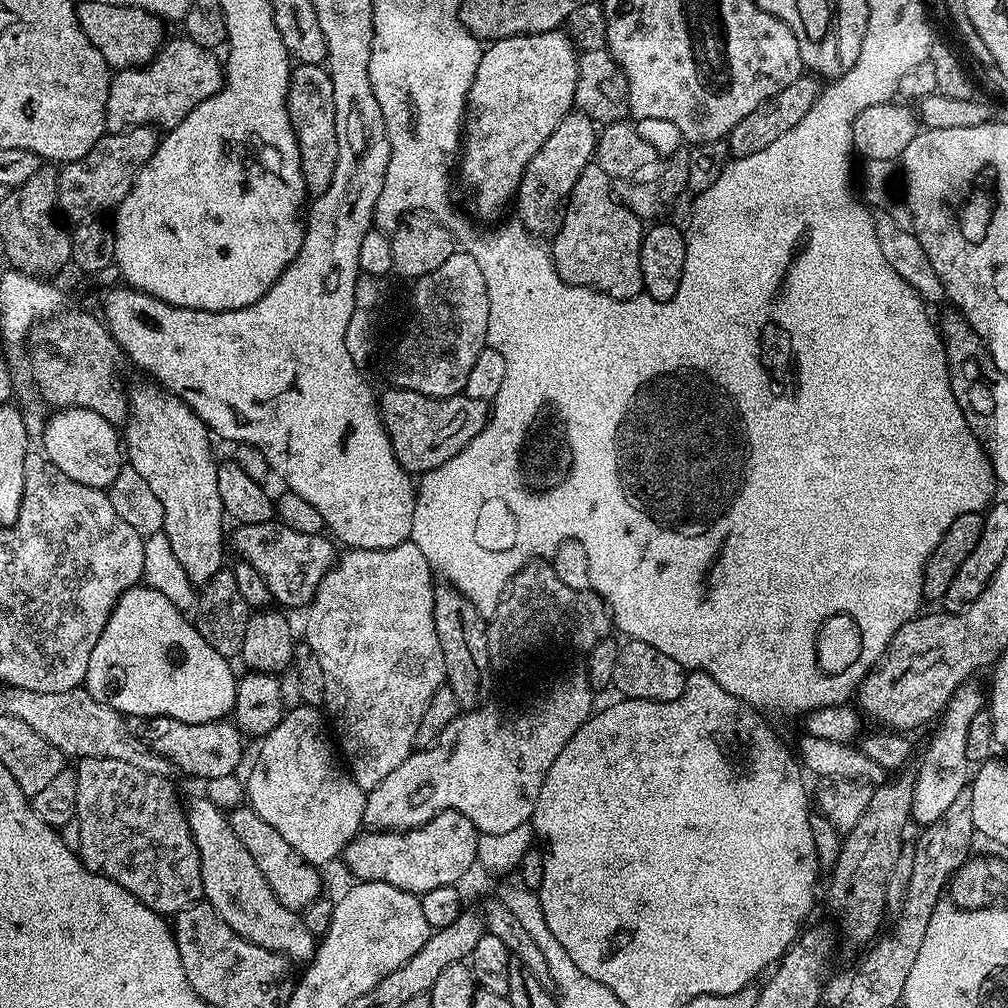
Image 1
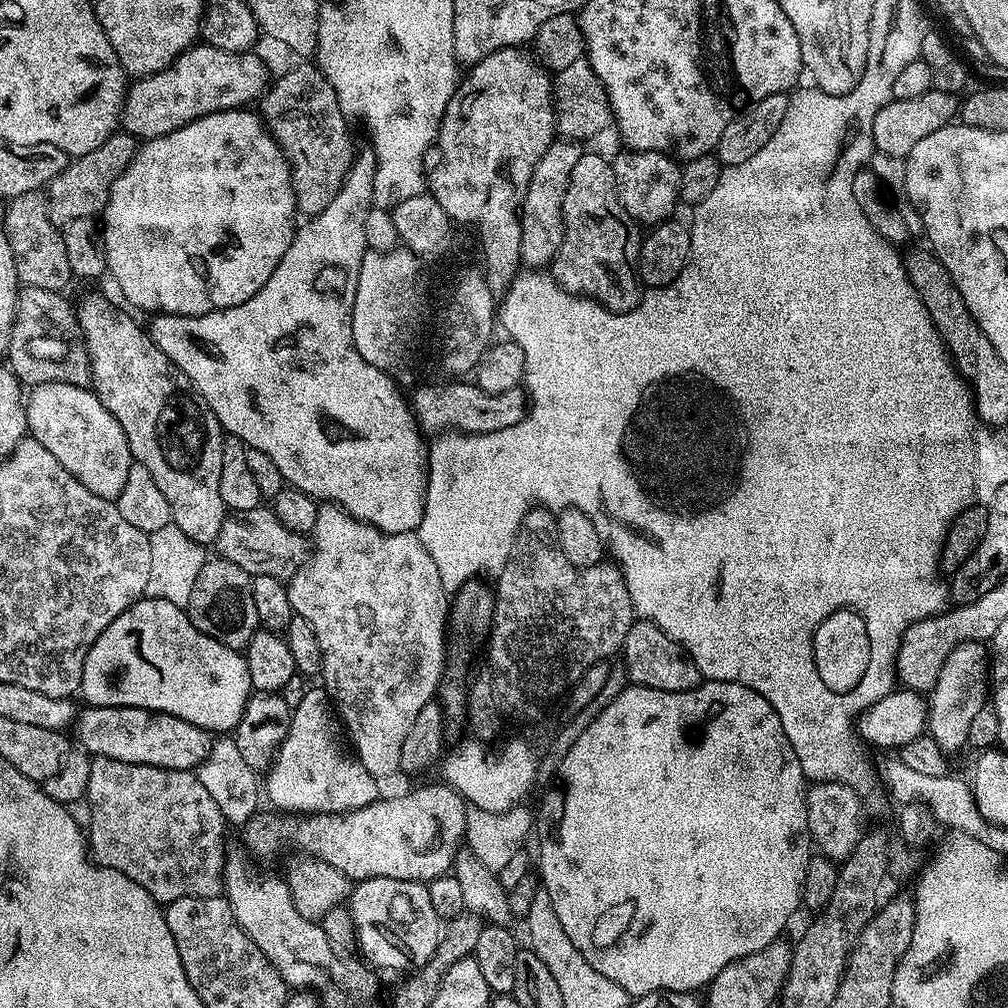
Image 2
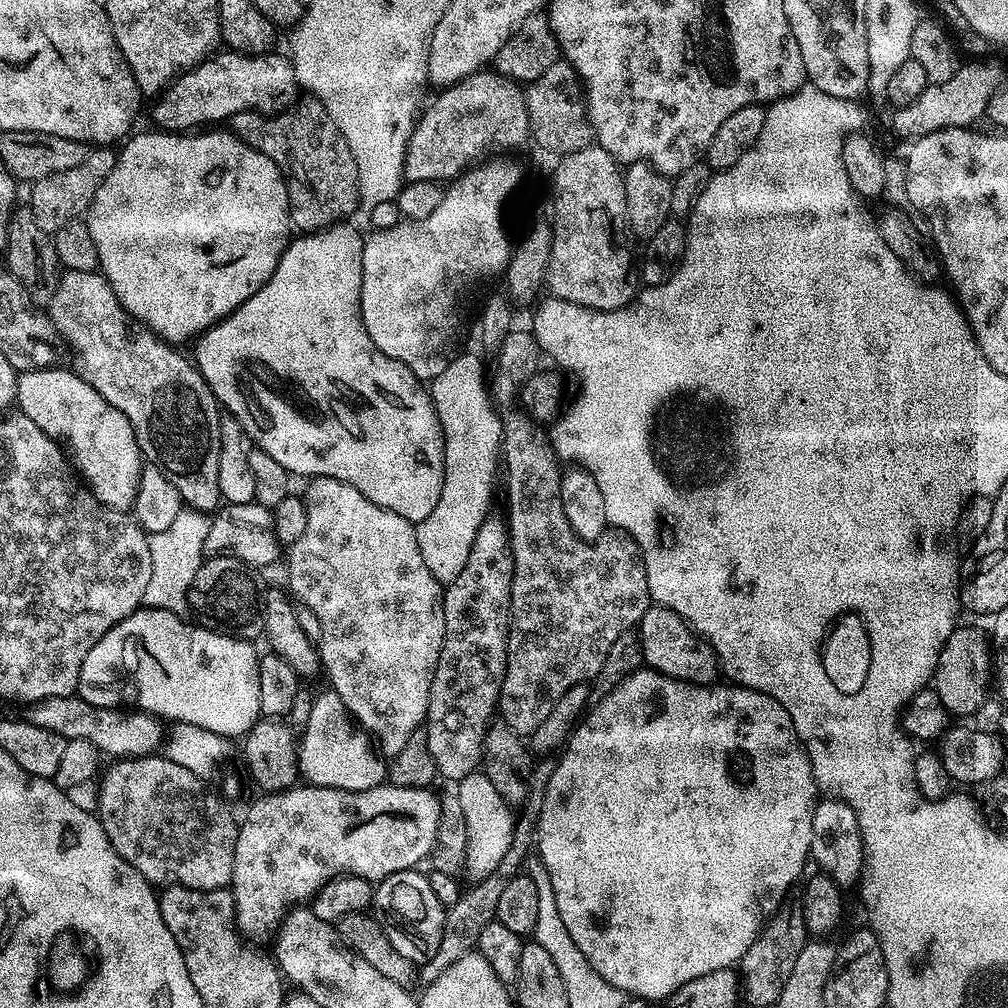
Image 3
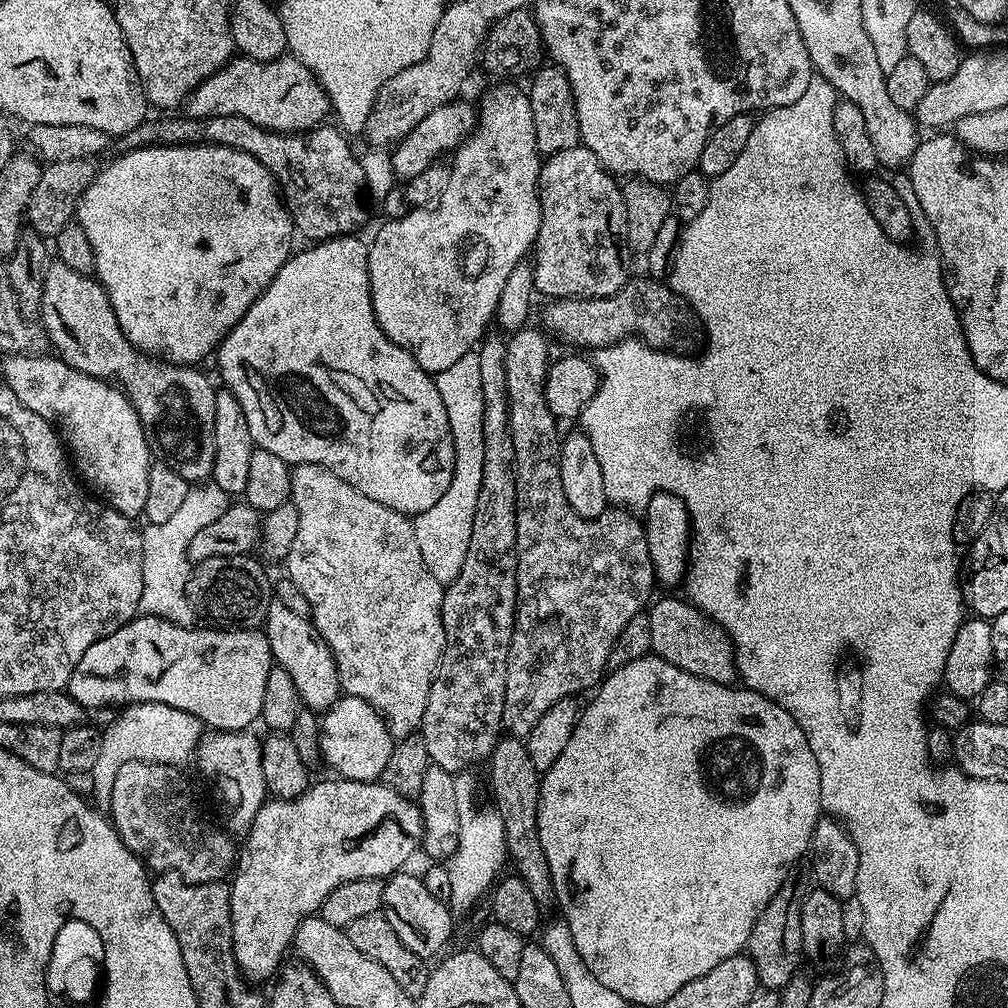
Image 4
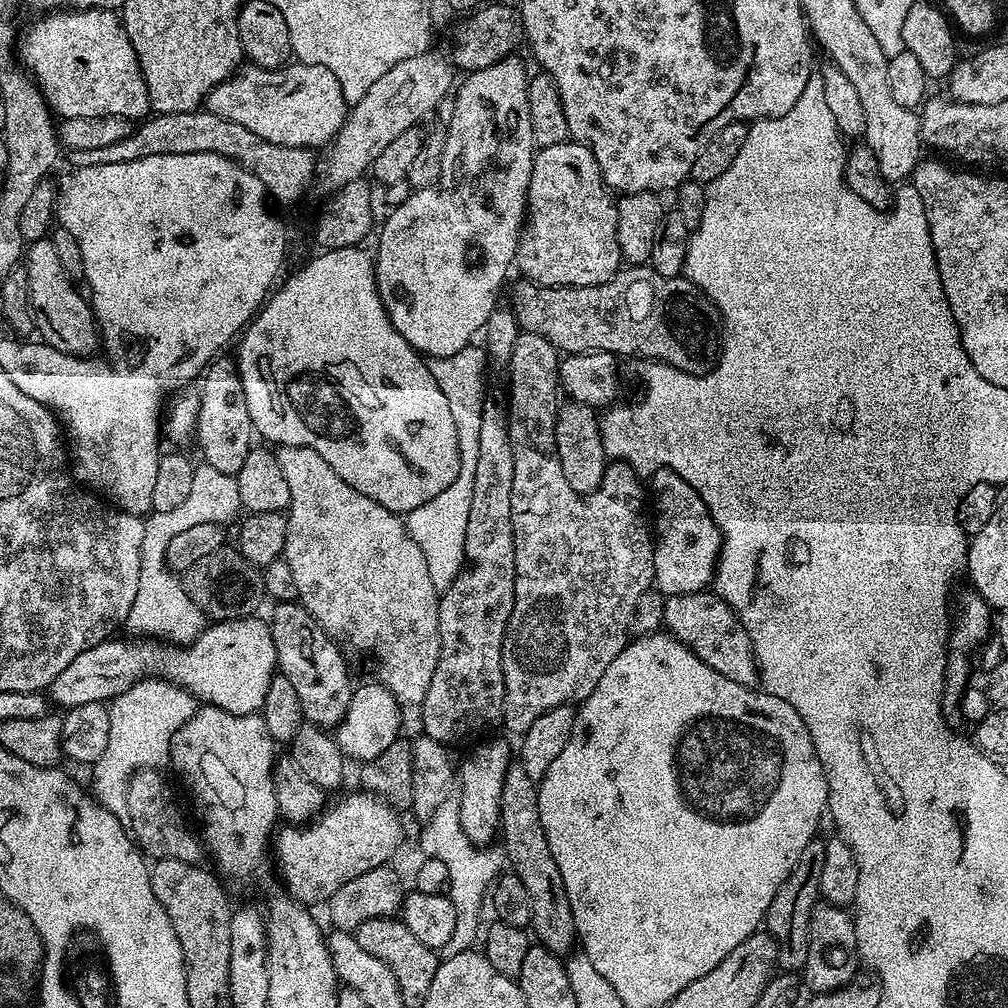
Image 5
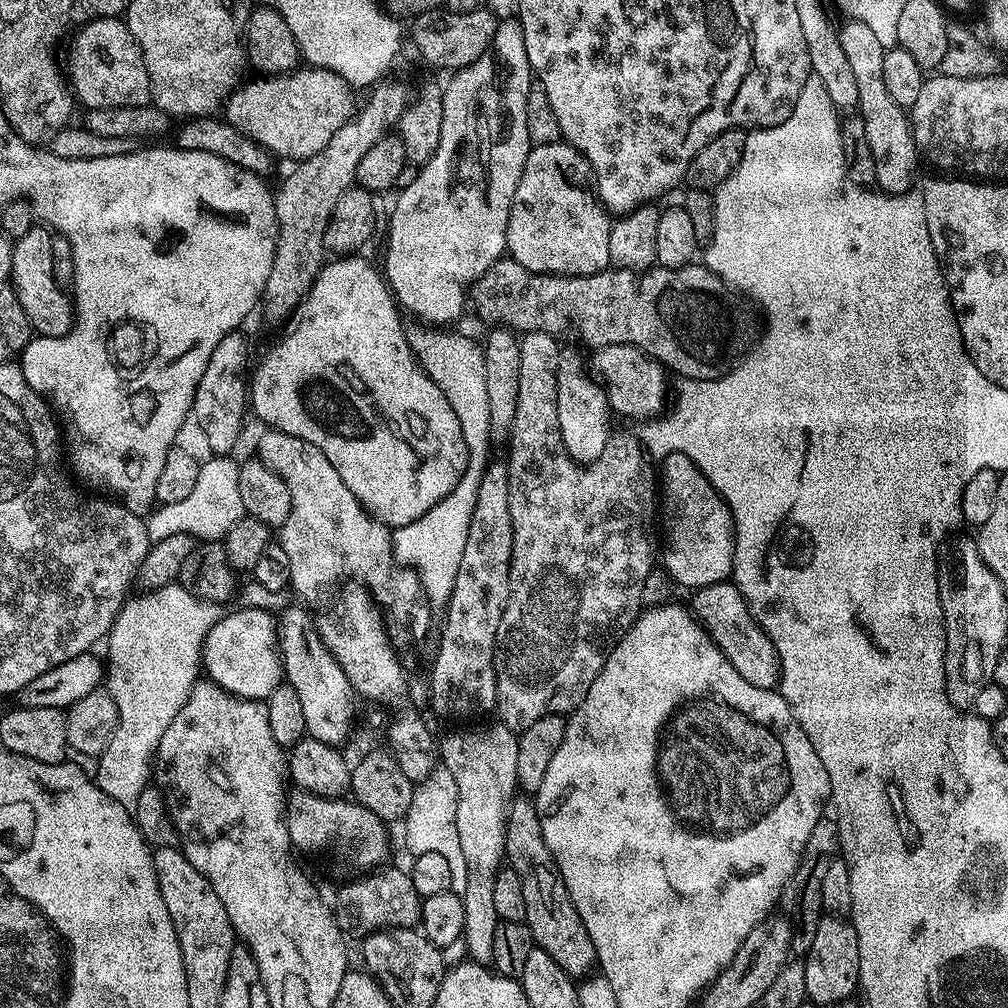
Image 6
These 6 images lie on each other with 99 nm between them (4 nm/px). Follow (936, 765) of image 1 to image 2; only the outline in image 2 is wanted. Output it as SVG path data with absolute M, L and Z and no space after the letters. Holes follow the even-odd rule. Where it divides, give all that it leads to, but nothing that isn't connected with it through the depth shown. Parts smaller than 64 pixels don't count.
M983 643L959 644L942 666L942 674L932 687L928 702L927 735L935 740L945 754L953 754L967 745L970 722L978 715L978 710L986 707L986 697L990 692L990 664L986 659Z

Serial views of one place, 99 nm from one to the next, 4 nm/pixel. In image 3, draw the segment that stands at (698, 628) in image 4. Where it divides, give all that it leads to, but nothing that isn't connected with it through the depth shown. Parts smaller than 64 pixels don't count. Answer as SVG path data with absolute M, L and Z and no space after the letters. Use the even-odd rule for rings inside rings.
M649 606L640 619L639 632L643 663L655 672L669 676L671 680L684 680L688 684L711 684L717 679L718 665L712 648L669 608Z

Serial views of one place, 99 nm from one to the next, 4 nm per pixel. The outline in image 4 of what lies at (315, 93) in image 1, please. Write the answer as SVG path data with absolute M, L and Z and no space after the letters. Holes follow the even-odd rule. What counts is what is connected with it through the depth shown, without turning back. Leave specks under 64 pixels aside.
M160 114L157 120L145 118L134 130L115 141L117 153L133 152L139 148L157 148L158 146L174 146L175 144L210 144L226 146L234 150L242 150L242 154L250 154L262 162L272 179L278 185L278 191L284 201L285 208L292 216L292 226L297 233L305 236L305 241L319 242L322 240L337 240L339 236L350 236L359 233L364 224L364 165L352 153L348 140L339 127L317 126L306 132L270 132L267 128L254 122L246 122L246 118L237 116L211 116L205 120L196 120L187 114Z

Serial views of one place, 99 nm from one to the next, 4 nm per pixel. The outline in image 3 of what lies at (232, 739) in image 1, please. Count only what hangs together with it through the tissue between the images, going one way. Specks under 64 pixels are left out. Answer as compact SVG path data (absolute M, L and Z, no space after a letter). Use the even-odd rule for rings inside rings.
M79 694L37 700L29 708L32 709L26 712L26 719L34 726L42 726L42 730L54 730L54 734L62 734L66 741L90 742L90 746L94 746L105 757L112 756L108 758L151 756L161 751L166 740L165 725L152 713L94 706Z

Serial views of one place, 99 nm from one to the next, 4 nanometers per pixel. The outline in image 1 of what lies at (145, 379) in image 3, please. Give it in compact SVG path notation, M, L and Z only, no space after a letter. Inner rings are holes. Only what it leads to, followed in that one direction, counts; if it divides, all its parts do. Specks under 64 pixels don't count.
M156 382L149 383L140 384L128 392L128 419L122 425L122 448L126 453L127 463L134 470L138 470L138 475L150 485L150 490L158 497L158 502L162 502L163 534L170 538L170 547L174 549L182 570L186 570L186 578L192 585L202 586L225 567L226 513L222 498L218 498L218 460L217 457L212 457L214 440L208 427L200 421L196 411L186 401Z

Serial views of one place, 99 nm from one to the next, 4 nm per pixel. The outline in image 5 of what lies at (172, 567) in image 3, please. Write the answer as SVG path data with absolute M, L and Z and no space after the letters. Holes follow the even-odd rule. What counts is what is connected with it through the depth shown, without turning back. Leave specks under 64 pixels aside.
M200 472L204 480L196 484L196 488L190 486L190 494L175 510L156 512L156 520L144 520L144 537L142 538L142 562L140 563L140 585L138 594L134 594L134 606L130 606L130 614L126 621L131 635L136 638L159 638L164 642L171 642L177 646L191 645L192 641L204 631L206 617L190 598L187 596L181 577L173 572L164 563L164 548L170 546L170 538L174 534L182 534L184 530L184 512L216 512L216 508L235 508L241 511L238 492L232 492L228 496L228 488L236 481L235 476L224 480L226 474L216 476L214 472ZM208 476L216 476L216 480L208 480ZM224 488L224 492L220 492ZM232 500L232 504L228 504Z

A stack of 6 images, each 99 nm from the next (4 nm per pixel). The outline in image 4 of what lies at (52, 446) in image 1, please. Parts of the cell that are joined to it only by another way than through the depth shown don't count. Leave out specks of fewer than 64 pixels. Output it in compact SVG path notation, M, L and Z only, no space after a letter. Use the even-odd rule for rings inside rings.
M5 355L3 357L3 383L18 398L18 402L22 402L22 406L26 406L28 410L34 410L34 414L38 414L42 419L55 425L61 441L66 445L67 455L70 457L79 479L97 497L102 498L103 503L126 517L143 517L146 493L150 490L150 470L154 463L154 456L150 451L150 441L146 435L146 425L140 421L134 406L119 387L113 386L109 381L82 374L71 368L66 361L55 355L52 355L53 357L48 355Z

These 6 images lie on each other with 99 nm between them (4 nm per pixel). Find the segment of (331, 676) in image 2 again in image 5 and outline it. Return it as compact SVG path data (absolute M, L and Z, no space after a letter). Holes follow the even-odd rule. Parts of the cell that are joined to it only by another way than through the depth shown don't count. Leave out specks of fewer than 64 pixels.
M302 446L277 447L275 453L278 466L282 469L282 475L286 477L287 485L290 488L286 516L288 533L285 538L282 558L289 564L290 573L293 574L299 603L304 605L307 612L322 625L325 632L333 640L343 642L345 645L348 643L356 652L369 652L380 663L379 683L392 692L392 697L396 699L397 704L401 706L407 706L407 704L423 705L426 690L430 690L430 678L434 678L434 670L438 666L438 658L440 657L438 606L440 605L441 593L434 586L434 582L430 582L430 570L426 566L426 558L422 554L422 550L418 550L418 542L414 542L414 538L410 538L407 523L397 513L386 510L386 506L378 506L378 502L366 498L366 494L362 494L354 486L346 486L346 482L342 482L342 478L338 478L338 474L334 474L334 470L330 470L330 462L326 462L326 458L322 458L322 454Z

